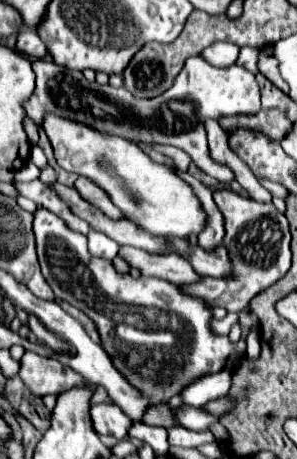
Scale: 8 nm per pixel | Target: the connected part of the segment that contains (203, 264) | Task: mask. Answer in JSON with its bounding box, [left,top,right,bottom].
[173,239,233,277]

